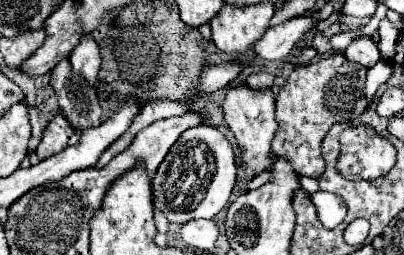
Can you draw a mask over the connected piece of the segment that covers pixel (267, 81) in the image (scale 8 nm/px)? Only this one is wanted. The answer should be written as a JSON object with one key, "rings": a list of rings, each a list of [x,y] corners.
{"rings":[[[258,72],[258,74],[250,74],[246,78],[246,84],[254,90],[262,90],[262,88],[270,88],[274,84],[274,74],[268,72]]]}

